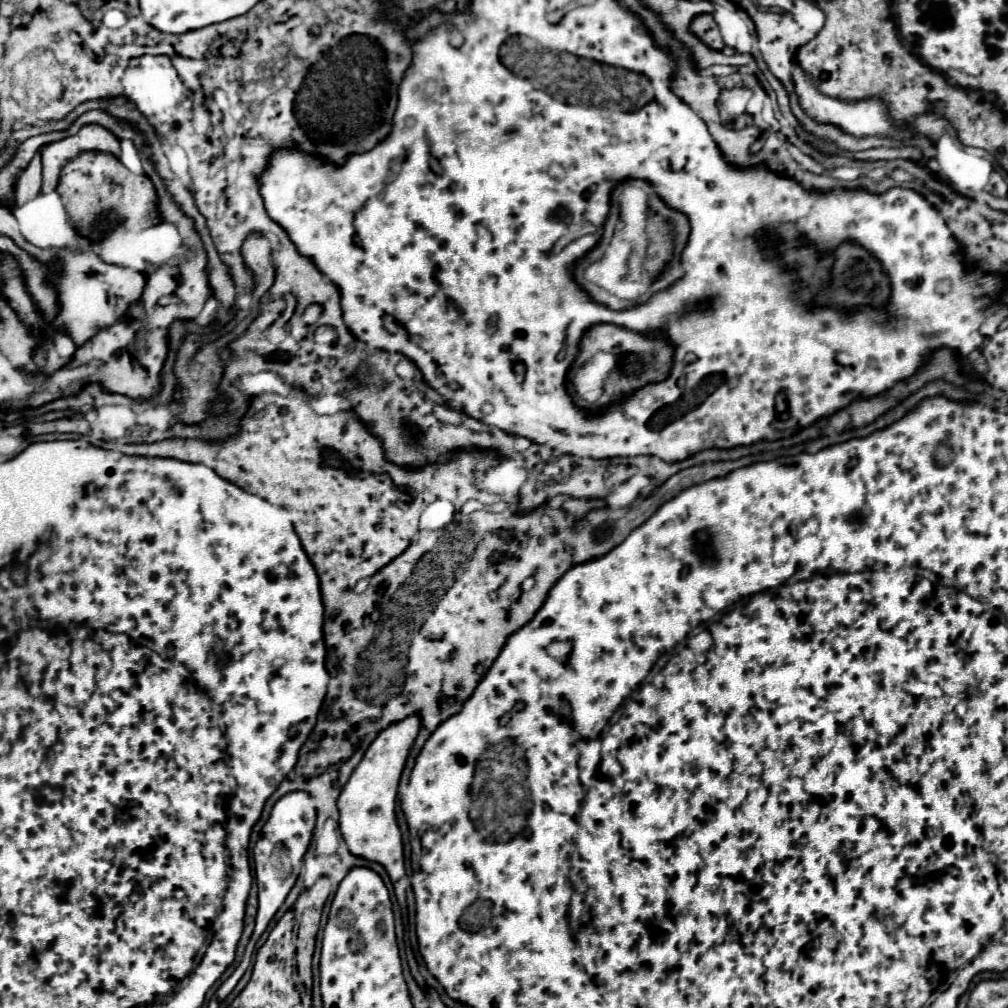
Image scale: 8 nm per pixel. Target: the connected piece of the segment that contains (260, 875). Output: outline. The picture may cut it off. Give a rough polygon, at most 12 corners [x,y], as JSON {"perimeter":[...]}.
{"perimeter":[[307,792],[275,802],[253,848],[259,910],[225,999],[250,966],[255,942],[297,880],[313,836]]}

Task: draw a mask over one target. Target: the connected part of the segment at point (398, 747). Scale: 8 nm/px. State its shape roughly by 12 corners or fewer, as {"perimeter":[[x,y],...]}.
{"perimeter":[[421,718],[381,730],[337,800],[355,856],[385,866],[407,908],[397,786]]}

